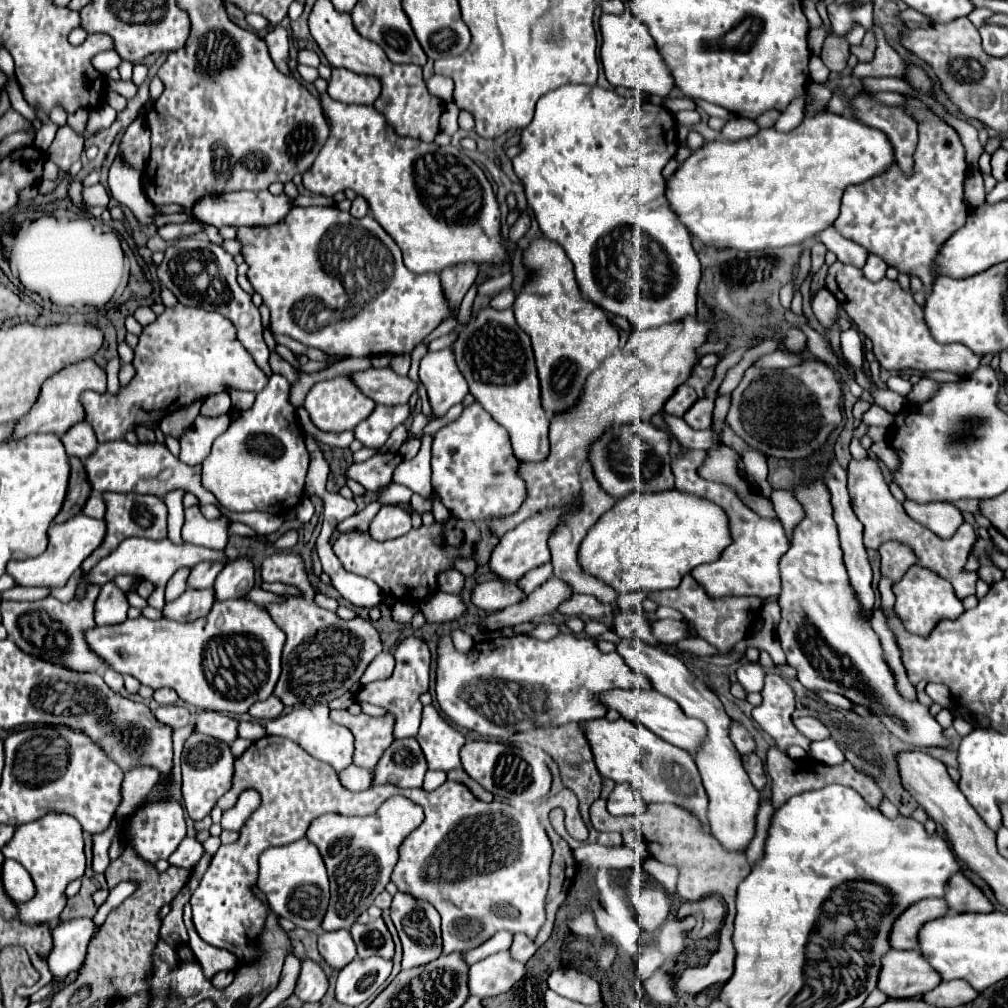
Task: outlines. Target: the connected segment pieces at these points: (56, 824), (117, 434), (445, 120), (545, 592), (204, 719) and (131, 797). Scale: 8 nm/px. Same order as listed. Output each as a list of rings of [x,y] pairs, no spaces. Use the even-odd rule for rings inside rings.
[[[47,813],[37,821],[19,825],[15,829],[13,839],[3,847],[3,855],[7,859],[17,859],[29,875],[33,877],[37,895],[27,901],[19,903],[19,917],[25,923],[53,923],[59,919],[59,913],[65,907],[65,887],[81,879],[85,873],[85,853],[83,853],[83,829],[75,817],[65,813]]]
[[[179,303],[167,307],[143,329],[139,345],[135,347],[133,365],[137,375],[127,387],[121,387],[119,395],[99,395],[93,391],[81,395],[87,421],[93,425],[99,443],[123,439],[127,431],[133,431],[135,423],[153,429],[171,409],[185,407],[199,397],[227,391],[227,387],[258,393],[267,385],[265,373],[237,341],[231,321],[219,313]]]
[[[449,103],[443,117],[441,117],[441,131],[443,133],[449,133],[453,135],[459,127],[457,127],[457,113],[459,113],[459,107],[455,103]]]
[[[551,577],[539,589],[529,593],[523,601],[503,611],[491,613],[487,619],[481,621],[481,627],[489,631],[497,631],[497,629],[519,625],[519,623],[527,623],[535,617],[553,615],[559,609],[559,605],[565,603],[571,595],[573,595],[573,589],[565,581]]]
[[[201,711],[195,717],[195,733],[203,733],[225,743],[233,743],[237,739],[237,721],[229,715],[221,715],[215,711]]]
[[[133,767],[125,773],[123,781],[123,803],[119,805],[119,815],[129,815],[139,807],[139,797],[147,797],[155,785],[159,771],[153,767]]]

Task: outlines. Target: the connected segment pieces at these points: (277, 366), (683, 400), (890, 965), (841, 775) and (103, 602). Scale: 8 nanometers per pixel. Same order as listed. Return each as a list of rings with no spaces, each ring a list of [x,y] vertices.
[[[271,353],[269,363],[271,363],[273,373],[279,373],[279,375],[283,375],[283,377],[289,379],[289,385],[293,385],[295,381],[299,381],[299,373],[297,373],[297,369],[293,369],[293,367],[291,367],[285,359],[281,359],[277,353]]]
[[[681,385],[681,387],[673,393],[673,397],[665,403],[663,411],[665,411],[667,415],[683,417],[685,411],[687,411],[695,401],[697,401],[697,393],[695,393],[695,389],[691,389],[689,385]]]
[[[891,949],[883,957],[877,987],[895,999],[911,999],[925,995],[941,983],[939,973],[925,961],[921,951]]]
[[[771,747],[771,749],[769,749],[769,755],[767,755],[767,773],[769,773],[771,781],[773,781],[773,787],[771,787],[771,789],[773,789],[773,797],[771,797],[773,807],[775,807],[775,805],[783,805],[789,797],[793,797],[793,795],[797,795],[797,793],[821,789],[823,785],[831,785],[831,783],[841,783],[841,785],[845,785],[845,787],[851,787],[851,789],[855,789],[869,805],[879,807],[879,803],[881,803],[881,799],[883,799],[881,789],[875,785],[875,781],[873,781],[871,777],[867,777],[865,773],[859,773],[857,769],[853,769],[853,765],[851,765],[849,761],[845,761],[845,763],[841,763],[841,765],[835,765],[835,767],[827,767],[827,765],[823,765],[823,763],[813,761],[813,767],[809,767],[809,771],[807,771],[805,763],[807,763],[807,761],[793,761],[791,757],[787,757],[787,755],[785,755],[781,749],[777,749],[777,747]]]
[[[115,583],[103,585],[95,603],[97,625],[123,623],[127,619],[127,611],[129,611],[129,601],[125,591],[121,591]]]

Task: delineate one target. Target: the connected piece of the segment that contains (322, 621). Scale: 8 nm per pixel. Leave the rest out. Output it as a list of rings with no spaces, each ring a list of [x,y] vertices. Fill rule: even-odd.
[[[275,553],[263,561],[263,581],[293,585],[301,591],[299,597],[283,595],[279,603],[267,603],[271,619],[287,635],[281,657],[281,677],[275,685],[275,697],[287,707],[313,707],[317,703],[329,703],[347,691],[361,679],[367,665],[381,653],[381,637],[367,619],[345,621],[333,611],[319,607],[313,597],[315,591],[309,583],[303,557],[299,553]]]

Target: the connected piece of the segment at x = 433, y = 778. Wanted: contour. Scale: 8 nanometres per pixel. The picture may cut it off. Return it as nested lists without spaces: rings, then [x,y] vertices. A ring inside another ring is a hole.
[[[429,771],[429,773],[425,775],[423,789],[425,789],[425,791],[433,791],[433,789],[437,789],[443,781],[447,781],[447,773],[445,771]]]

